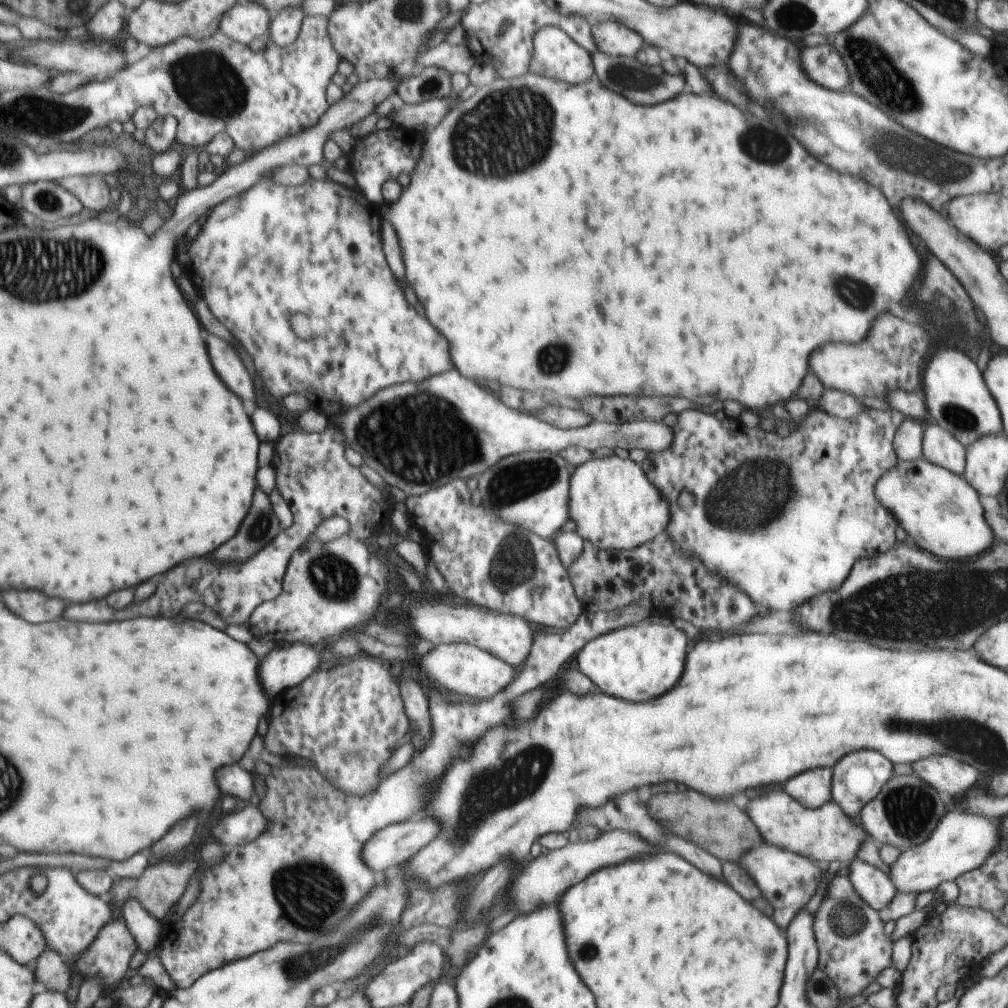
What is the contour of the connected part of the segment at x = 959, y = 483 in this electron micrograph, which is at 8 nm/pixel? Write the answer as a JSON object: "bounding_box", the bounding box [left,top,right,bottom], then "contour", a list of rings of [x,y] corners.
{"bounding_box":[873,456,994,558],"contour":[[[923,456],[916,460],[898,461],[895,467],[882,473],[873,491],[878,502],[892,512],[898,524],[922,550],[930,552],[930,534],[934,534],[936,540],[942,540],[940,544],[944,546],[936,554],[948,558],[968,558],[992,544],[994,534],[985,521],[977,490],[963,475],[931,463]]]}

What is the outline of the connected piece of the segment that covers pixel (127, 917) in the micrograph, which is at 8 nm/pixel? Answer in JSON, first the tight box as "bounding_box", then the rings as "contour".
{"bounding_box":[122,898,162,953],"contour":[[[128,898],[122,904],[122,918],[129,924],[130,933],[137,941],[138,950],[149,953],[156,948],[162,934],[160,922],[140,906],[138,898]]]}

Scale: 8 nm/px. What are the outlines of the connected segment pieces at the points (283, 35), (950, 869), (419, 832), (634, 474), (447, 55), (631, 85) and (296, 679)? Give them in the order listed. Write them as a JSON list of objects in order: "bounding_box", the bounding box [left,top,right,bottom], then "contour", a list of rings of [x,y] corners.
[{"bounding_box":[270,8,304,46],"contour":[[[284,8],[270,22],[270,39],[277,46],[287,46],[298,38],[304,14],[301,8]]]},{"bounding_box":[890,805,1003,892],"contour":[[[957,805],[953,811],[946,812],[941,819],[941,823],[932,832],[932,835],[923,844],[918,844],[898,856],[898,860],[894,862],[894,866],[890,867],[890,880],[896,888],[896,892],[930,892],[937,890],[942,882],[956,881],[962,874],[966,874],[980,868],[998,848],[1000,852],[1000,840],[1002,840],[1002,819],[1003,818],[988,818],[988,816],[980,816],[980,814],[972,814],[966,812],[962,806]]]},{"bounding_box":[362,812,442,875],"contour":[[[426,812],[422,816],[412,816],[410,820],[399,821],[397,824],[390,824],[376,832],[366,846],[362,848],[362,862],[368,864],[368,868],[378,875],[385,871],[398,868],[402,863],[408,861],[416,852],[420,852],[426,844],[430,844],[434,838],[442,836],[442,818],[432,820],[432,816]]]},{"bounding_box":[569,455,670,551],"contour":[[[595,455],[570,475],[569,519],[576,524],[578,536],[603,551],[630,551],[653,541],[670,521],[670,507],[630,457]]]},{"bounding_box":[416,40,475,75],"contour":[[[446,40],[430,50],[420,52],[420,56],[416,58],[416,64],[418,69],[434,66],[446,70],[451,75],[455,73],[468,75],[475,66],[474,58],[466,43],[450,44]]]},{"bounding_box":[592,52,684,104],"contour":[[[594,52],[592,62],[594,62],[595,76],[601,85],[614,90],[617,94],[624,94],[630,102],[636,104],[660,104],[678,96],[684,90],[684,74],[668,75],[661,65],[642,64],[635,56],[609,56],[604,52]]]},{"bounding_box":[262,642,324,698],"contour":[[[294,642],[286,645],[280,652],[270,652],[262,658],[262,688],[264,692],[274,698],[280,690],[292,688],[312,676],[322,660],[324,648],[315,648],[316,644]]]}]

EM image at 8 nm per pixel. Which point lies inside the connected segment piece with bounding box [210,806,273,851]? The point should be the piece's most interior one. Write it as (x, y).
(239, 828)

